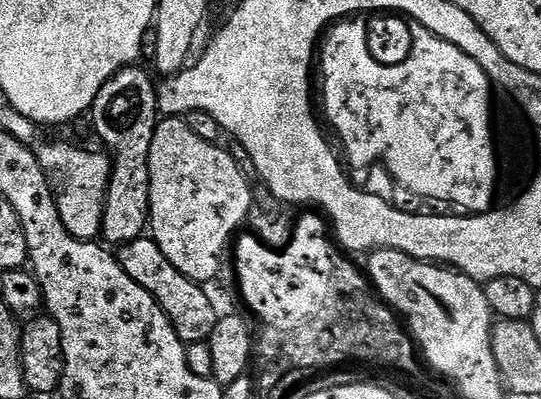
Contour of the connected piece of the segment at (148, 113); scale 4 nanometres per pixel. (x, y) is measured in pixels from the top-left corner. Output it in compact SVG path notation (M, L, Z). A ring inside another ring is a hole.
M138 65L128 66L127 68L122 69L119 72L117 72L111 81L108 81L99 89L99 93L95 97L95 102L93 103L92 108L90 110L90 117L93 117L94 119L94 125L96 127L96 131L99 137L110 148L115 150L115 151L112 150L112 162L113 162L112 173L111 173L111 179L109 180L109 189L107 191L106 205L104 207L104 215L103 215L102 229L101 229L101 236L103 237L103 240L107 244L110 244L110 243L114 244L113 245L114 247L125 245L127 242L136 241L137 238L143 236L143 233L147 230L147 227L149 226L149 223L150 223L150 216L151 216L151 213L149 211L150 177L149 177L148 161L149 161L150 147L152 146L152 143L153 143L154 131L156 130L156 126L159 124L159 121L160 121L160 114L158 115L158 111L156 109L158 105L158 99L156 97L156 91L152 85L152 81L148 77L147 73L140 68L141 66L138 66ZM110 120L112 120L113 123L116 125L116 129L110 129Z

